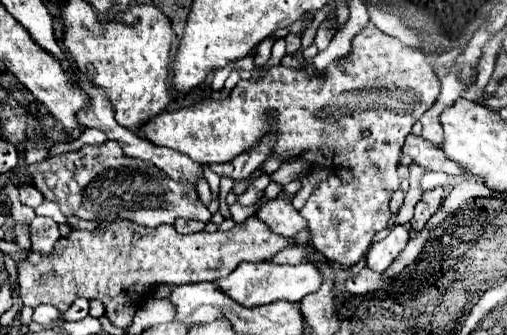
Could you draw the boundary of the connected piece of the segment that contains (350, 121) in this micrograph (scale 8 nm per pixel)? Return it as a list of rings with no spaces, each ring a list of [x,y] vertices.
[[[368,22],[368,26],[366,26],[358,36],[352,38],[352,56],[350,56],[350,60],[330,64],[318,78],[310,78],[306,70],[298,70],[298,72],[296,72],[296,70],[292,70],[292,68],[272,66],[272,68],[268,70],[268,74],[264,74],[260,80],[240,80],[240,82],[232,88],[232,92],[228,94],[228,98],[198,102],[198,104],[192,104],[192,106],[188,106],[188,108],[180,108],[180,110],[176,110],[176,112],[162,112],[160,116],[156,116],[156,118],[152,118],[150,122],[146,122],[144,128],[142,128],[142,132],[144,132],[144,138],[148,138],[152,144],[166,146],[166,148],[172,148],[172,150],[176,150],[176,152],[182,152],[182,154],[190,156],[190,158],[192,158],[194,162],[198,162],[198,164],[208,164],[208,162],[212,162],[212,164],[214,164],[214,162],[230,162],[230,160],[232,160],[234,156],[238,156],[240,152],[252,148],[252,146],[260,140],[260,136],[262,136],[264,132],[268,132],[266,112],[268,112],[268,110],[276,110],[276,112],[278,112],[278,116],[276,116],[276,128],[278,128],[280,138],[278,138],[278,142],[276,142],[276,146],[274,146],[274,156],[282,156],[282,158],[306,158],[306,160],[310,160],[314,166],[328,166],[328,168],[348,166],[348,168],[352,168],[352,172],[354,172],[354,176],[356,176],[356,180],[354,180],[352,184],[342,184],[340,178],[330,178],[330,180],[322,182],[322,184],[312,192],[312,196],[306,200],[304,208],[300,210],[300,214],[306,218],[308,228],[310,228],[310,232],[312,232],[312,244],[314,244],[314,248],[316,248],[318,252],[322,252],[328,260],[334,260],[334,262],[344,264],[344,266],[352,266],[352,264],[356,264],[356,262],[366,254],[372,236],[378,234],[380,230],[384,230],[384,228],[388,226],[388,220],[390,220],[390,206],[388,206],[388,202],[390,202],[392,192],[400,186],[400,178],[398,178],[398,174],[396,174],[396,166],[398,166],[400,148],[402,148],[402,144],[404,144],[404,136],[410,134],[414,122],[418,122],[420,116],[434,104],[438,92],[440,92],[440,82],[438,82],[438,78],[434,76],[434,72],[432,72],[432,68],[430,68],[426,56],[424,56],[420,50],[416,50],[416,48],[404,46],[398,38],[384,34],[384,32],[378,30],[372,22]]]

